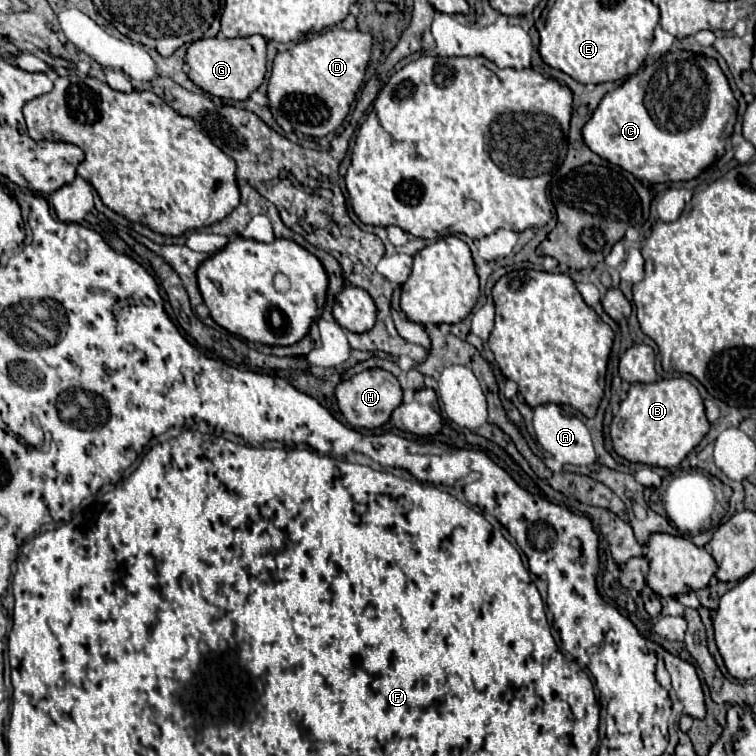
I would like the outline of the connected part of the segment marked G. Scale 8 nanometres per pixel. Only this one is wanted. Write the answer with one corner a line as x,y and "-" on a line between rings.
202,38
190,44
186,60
190,64
190,80
204,92
224,100
248,100
266,76
266,38

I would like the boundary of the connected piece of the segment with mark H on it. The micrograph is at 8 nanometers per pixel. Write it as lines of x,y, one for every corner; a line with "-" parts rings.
364,370
360,374
356,374
350,380
344,380
338,388
336,388
336,398
338,398
338,406
344,414
344,418
350,422
352,428
380,428
382,424
386,424
394,412
394,408
398,408
398,404
402,404
402,388
398,384
398,380
386,372
386,370

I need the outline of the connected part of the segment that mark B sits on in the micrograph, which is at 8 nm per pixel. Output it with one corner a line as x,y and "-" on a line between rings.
686,378
658,380
652,384
632,384
626,400
612,420
614,452
630,462
672,468
694,450
708,432
708,418
698,388

